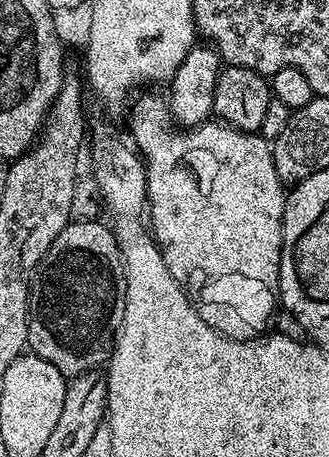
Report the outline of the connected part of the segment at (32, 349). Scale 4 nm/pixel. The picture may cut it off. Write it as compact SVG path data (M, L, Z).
M71 220L56 235L30 286L29 352L52 363L68 379L105 366L122 323L125 302L122 256L109 224L105 220Z

